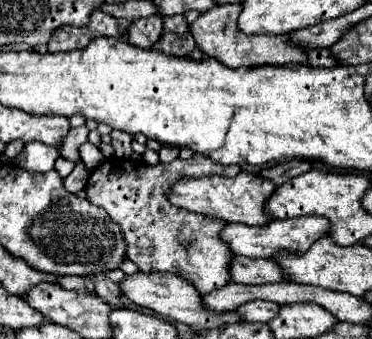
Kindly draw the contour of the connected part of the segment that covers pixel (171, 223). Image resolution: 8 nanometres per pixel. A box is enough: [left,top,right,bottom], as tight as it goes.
[86,154,238,294]

